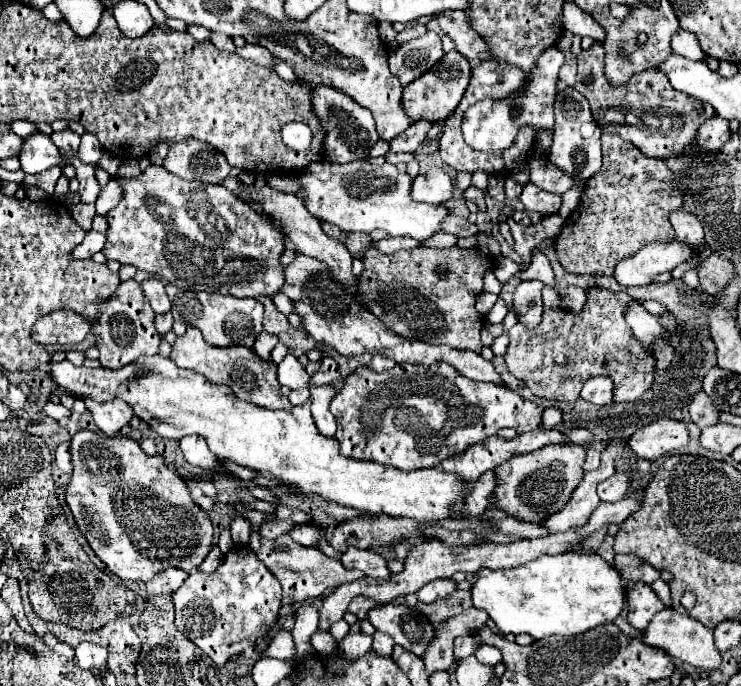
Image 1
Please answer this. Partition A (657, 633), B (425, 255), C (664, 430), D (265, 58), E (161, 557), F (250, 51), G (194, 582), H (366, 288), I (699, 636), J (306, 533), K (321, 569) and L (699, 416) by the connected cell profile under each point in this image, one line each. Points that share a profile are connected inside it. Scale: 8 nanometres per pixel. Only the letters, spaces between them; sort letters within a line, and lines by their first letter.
A I
B H
C
D F
E
G
J
K
L

